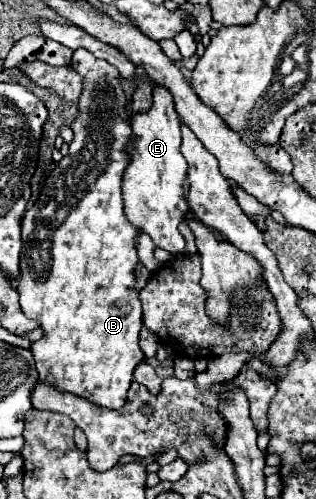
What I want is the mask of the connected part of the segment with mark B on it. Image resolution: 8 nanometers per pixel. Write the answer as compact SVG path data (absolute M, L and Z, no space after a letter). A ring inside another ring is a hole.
M76 49L74 55L72 55L72 63L70 63L82 77L84 77L84 91L80 95L80 103L78 103L78 119L74 121L74 141L70 143L70 153L68 157L64 157L56 169L46 177L42 189L40 189L40 195L38 199L32 203L32 207L24 213L24 219L22 219L22 255L20 255L20 279L18 279L18 295L20 295L20 305L22 305L22 313L28 317L28 319L34 319L40 323L42 331L44 331L44 337L40 341L34 341L30 351L34 355L34 363L36 363L36 369L38 369L38 383L44 381L44 383L50 383L54 385L58 391L62 393L74 393L78 397L84 397L88 399L90 403L98 405L98 407L106 407L106 409L118 409L126 403L126 393L132 385L132 379L134 379L134 369L144 361L144 353L140 349L140 343L138 343L138 333L140 333L140 327L142 327L142 305L138 301L138 291L134 289L134 267L138 263L138 255L136 255L136 249L134 249L134 241L136 237L140 235L140 231L128 223L126 215L124 215L124 209L122 209L122 193L120 193L120 181L122 181L122 171L126 169L126 145L130 141L130 121L124 119L124 107L128 103L124 91L122 91L122 79L116 71L116 67L112 67L110 63L102 61L102 59L96 59L90 51L86 49Z

